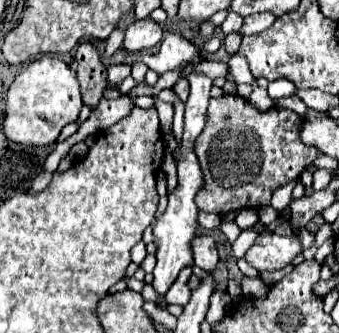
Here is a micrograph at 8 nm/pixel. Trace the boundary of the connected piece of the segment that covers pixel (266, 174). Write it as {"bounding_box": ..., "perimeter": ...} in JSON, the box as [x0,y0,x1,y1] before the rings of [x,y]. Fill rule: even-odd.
{"bounding_box":[195,95,321,215],"perimeter":[[[223,95],[209,99],[205,117],[205,129],[195,141],[195,155],[205,179],[203,189],[195,195],[195,203],[201,211],[225,215],[245,207],[267,207],[277,187],[297,179],[301,171],[321,155],[299,139],[301,117],[281,107],[271,107],[261,113],[239,95]]]}

